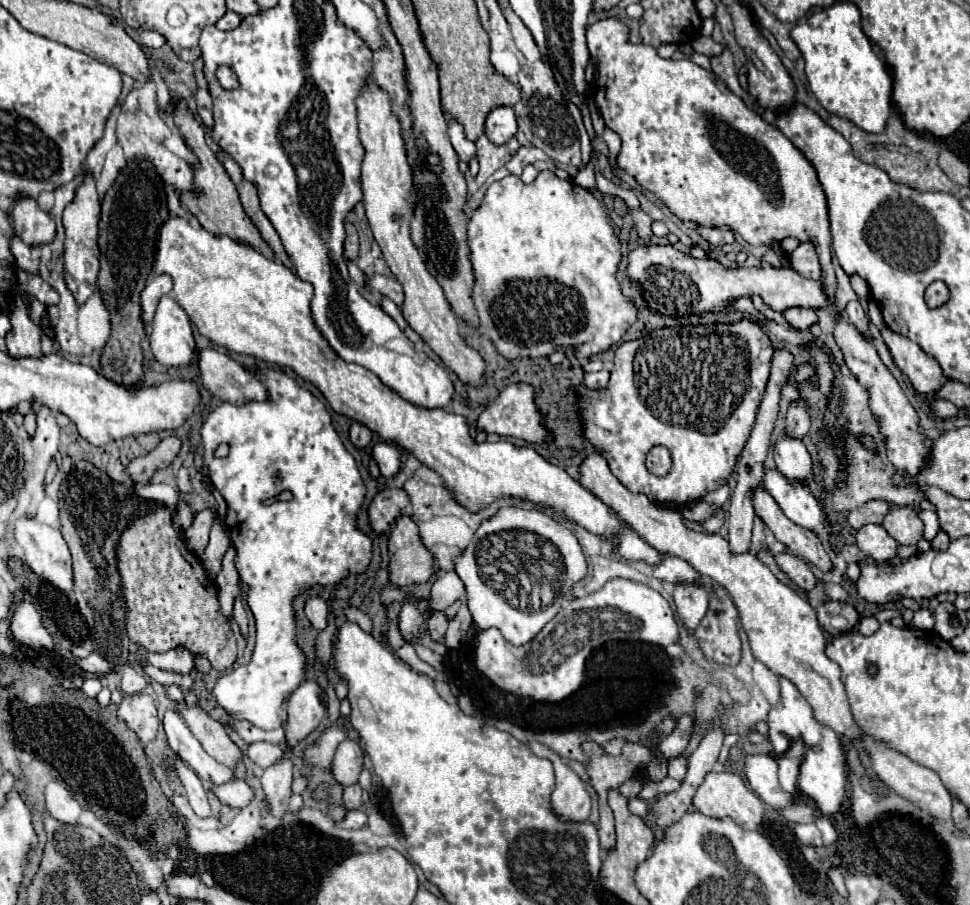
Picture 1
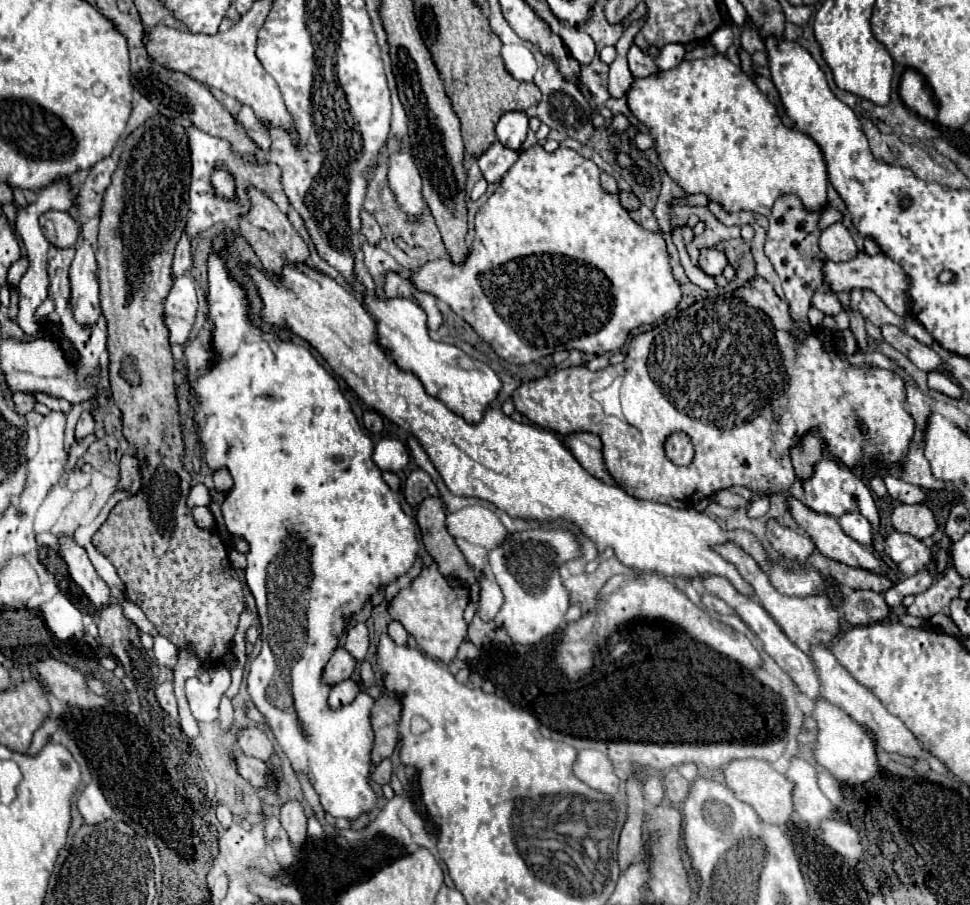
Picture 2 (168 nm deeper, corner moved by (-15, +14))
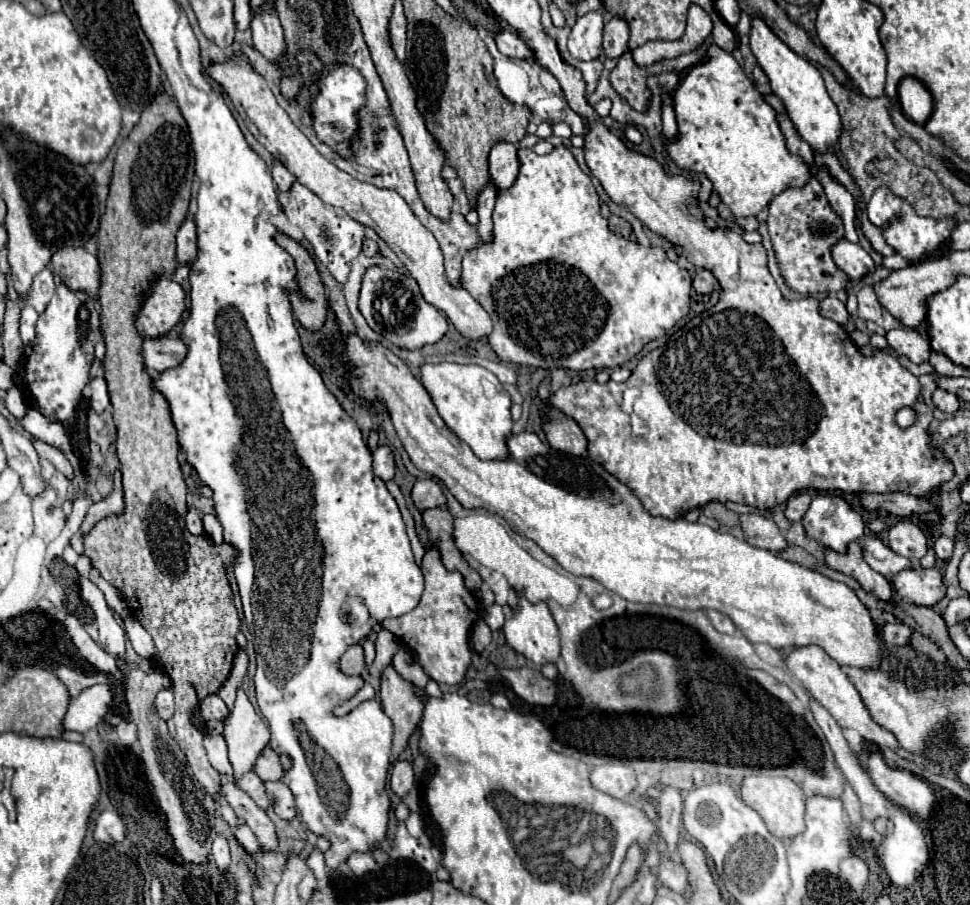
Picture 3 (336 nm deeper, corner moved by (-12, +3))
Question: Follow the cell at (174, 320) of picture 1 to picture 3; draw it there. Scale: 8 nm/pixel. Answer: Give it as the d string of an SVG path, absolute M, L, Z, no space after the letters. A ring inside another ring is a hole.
M160 277L154 281L138 313L138 329L142 335L148 335L152 339L164 337L172 327L178 325L184 309L186 309L184 289L176 281Z

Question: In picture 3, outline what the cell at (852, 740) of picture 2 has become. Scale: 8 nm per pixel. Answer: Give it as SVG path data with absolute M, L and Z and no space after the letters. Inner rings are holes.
M864 751L856 753L856 759L868 771L874 787L880 793L884 793L894 803L918 813L924 819L930 817L936 805L936 797L924 779L902 769L890 769L880 753Z

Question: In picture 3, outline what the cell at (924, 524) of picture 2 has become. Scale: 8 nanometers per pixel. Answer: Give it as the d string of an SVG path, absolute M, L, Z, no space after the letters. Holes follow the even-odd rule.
M902 519L888 533L888 545L898 555L904 555L912 561L918 561L926 555L928 539L922 531L922 525L912 519Z

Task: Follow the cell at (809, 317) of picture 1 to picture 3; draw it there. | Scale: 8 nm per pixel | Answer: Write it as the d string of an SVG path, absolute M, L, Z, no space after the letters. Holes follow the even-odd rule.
M824 297L820 301L820 315L828 317L828 319L832 319L836 323L840 323L842 327L846 327L846 323L850 319L850 315L846 311L846 305L840 299L836 299L836 297Z

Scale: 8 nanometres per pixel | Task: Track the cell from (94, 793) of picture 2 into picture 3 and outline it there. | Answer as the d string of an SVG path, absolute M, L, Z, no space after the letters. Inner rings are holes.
M104 809L96 817L96 823L94 823L94 839L96 841L104 841L104 843L122 841L124 831L126 831L126 827L114 809Z

